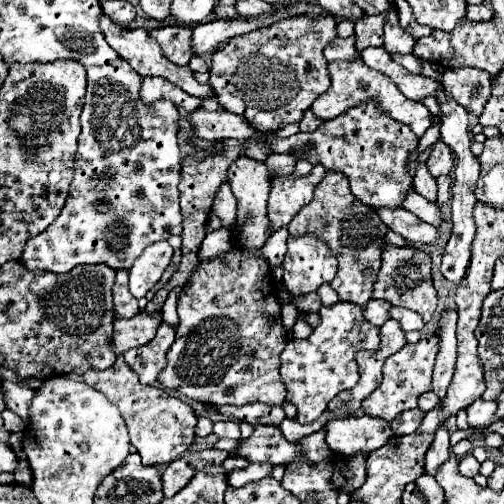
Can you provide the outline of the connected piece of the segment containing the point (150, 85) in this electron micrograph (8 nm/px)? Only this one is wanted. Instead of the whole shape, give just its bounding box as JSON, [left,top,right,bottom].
[139,76,201,112]

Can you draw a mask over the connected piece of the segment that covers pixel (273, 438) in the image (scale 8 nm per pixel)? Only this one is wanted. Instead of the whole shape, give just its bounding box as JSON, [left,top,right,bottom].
[231,424,301,466]

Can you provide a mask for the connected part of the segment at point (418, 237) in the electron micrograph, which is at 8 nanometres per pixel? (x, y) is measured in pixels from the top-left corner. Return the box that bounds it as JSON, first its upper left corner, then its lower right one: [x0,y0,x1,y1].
[377,208,437,244]

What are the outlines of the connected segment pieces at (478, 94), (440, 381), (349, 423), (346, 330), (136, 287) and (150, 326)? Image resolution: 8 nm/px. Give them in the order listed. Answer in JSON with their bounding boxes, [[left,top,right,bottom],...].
[[421,62,491,118],[433,310,457,400],[326,416,393,456],[281,302,381,424],[129,242,173,298],[113,312,163,354]]

